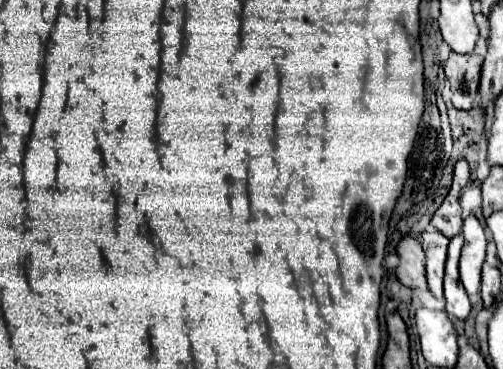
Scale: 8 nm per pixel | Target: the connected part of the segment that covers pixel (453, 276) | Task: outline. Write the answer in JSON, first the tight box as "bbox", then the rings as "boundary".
{"bbox":[445,234,469,320],"boundary":[[[457,234],[449,242],[449,252],[447,252],[447,264],[445,264],[445,300],[447,300],[447,312],[453,314],[457,320],[465,320],[469,316],[469,298],[467,292],[463,290],[463,284],[459,280],[459,254],[463,248],[463,234]]]}

